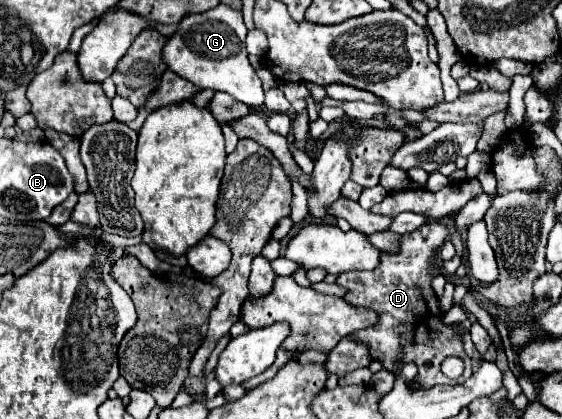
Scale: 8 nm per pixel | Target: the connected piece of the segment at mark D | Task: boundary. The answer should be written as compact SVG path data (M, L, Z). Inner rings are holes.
M428 222L424 224L424 228L420 228L420 232L410 232L408 236L400 238L398 254L382 252L380 266L376 270L348 272L348 274L340 274L336 280L336 284L348 288L344 300L356 306L368 306L380 314L376 326L360 330L352 336L364 340L364 344L370 346L372 358L382 360L384 368L390 372L394 368L394 360L398 354L402 354L404 358L402 366L410 360L416 362L418 366L416 380L424 380L424 388L436 384L462 384L472 376L472 360L466 356L460 340L452 342L452 326L446 326L442 322L442 310L438 298L430 288L432 276L428 274L428 264L446 238L448 238L448 228L444 224ZM452 356L460 357L464 361L464 374L458 380L450 380L440 372L440 364Z

